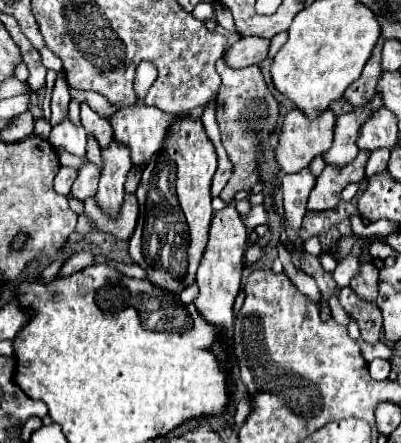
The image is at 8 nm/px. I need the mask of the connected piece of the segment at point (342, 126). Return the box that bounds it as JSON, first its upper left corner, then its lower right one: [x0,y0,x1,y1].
[324,93,384,167]

